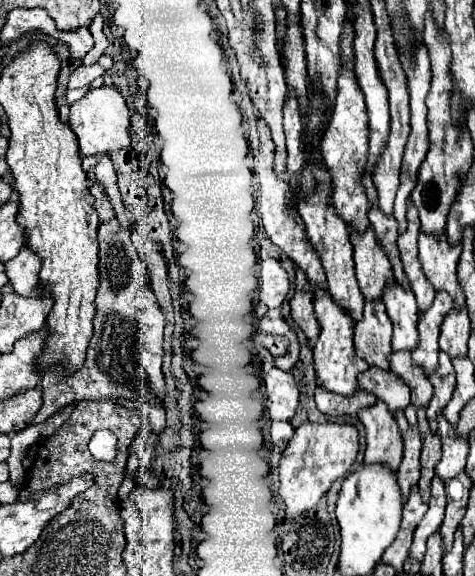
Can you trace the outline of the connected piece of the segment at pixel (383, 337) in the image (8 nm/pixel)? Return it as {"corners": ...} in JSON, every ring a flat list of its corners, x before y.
{"corners":[[365,303,363,317,355,323,355,351,369,365,377,365,381,369,389,369,389,353,391,353,391,319,379,303]]}

